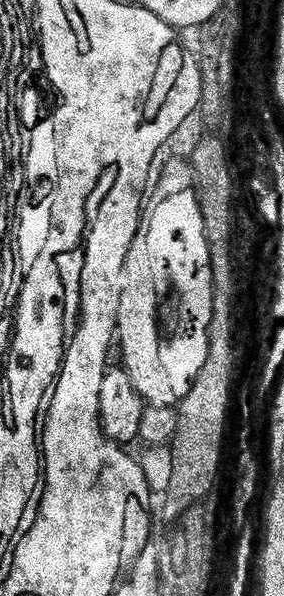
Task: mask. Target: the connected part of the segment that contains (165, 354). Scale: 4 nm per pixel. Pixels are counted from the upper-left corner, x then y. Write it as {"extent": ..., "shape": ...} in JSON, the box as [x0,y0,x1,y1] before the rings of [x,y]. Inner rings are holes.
{"extent":[116,161,215,407],"shape":[[[188,161],[173,162],[161,174],[161,183],[157,186],[157,191],[153,194],[153,203],[148,203],[141,219],[141,226],[137,229],[135,240],[127,252],[127,260],[123,264],[123,280],[121,281],[121,295],[119,296],[119,312],[117,313],[117,333],[116,341],[121,342],[121,354],[125,357],[123,369],[131,376],[131,384],[139,392],[139,396],[145,399],[150,407],[167,406],[176,407],[180,399],[185,397],[187,389],[186,383],[193,383],[203,372],[203,364],[207,364],[207,352],[209,351],[209,325],[213,322],[214,304],[213,304],[213,269],[211,262],[215,259],[214,251],[210,250],[205,235],[205,225],[203,224],[203,212],[201,211],[201,201],[197,199],[197,187],[193,176],[193,167]],[[172,286],[177,286],[177,331],[173,334],[173,339],[169,343],[161,342],[161,326],[157,323],[157,313],[161,310],[161,297],[168,292]]]}

